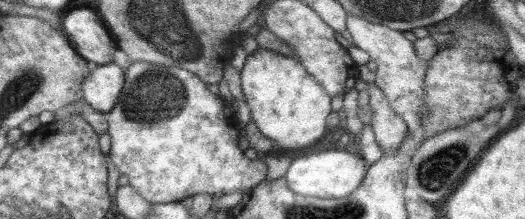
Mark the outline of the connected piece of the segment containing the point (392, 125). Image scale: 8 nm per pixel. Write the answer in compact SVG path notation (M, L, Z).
M358 78L355 89L369 94L369 108L373 112L371 120L376 143L386 155L391 155L408 134L408 127L402 117L391 108L386 93L375 83Z

